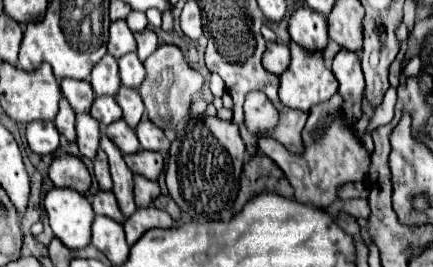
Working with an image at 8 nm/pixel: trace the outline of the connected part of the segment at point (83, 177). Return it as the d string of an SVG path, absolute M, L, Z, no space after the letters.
M71 154L59 156L51 162L49 178L53 180L55 186L67 186L77 192L85 192L91 186L91 176L87 166L77 156Z

